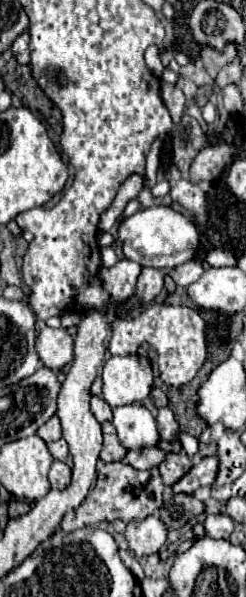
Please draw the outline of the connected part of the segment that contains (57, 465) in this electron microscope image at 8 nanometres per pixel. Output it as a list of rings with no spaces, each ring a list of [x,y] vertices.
[[[54,461],[52,463],[48,479],[50,479],[50,485],[54,489],[64,489],[64,485],[68,485],[70,477],[72,477],[72,469],[66,463],[62,463],[62,461]]]

